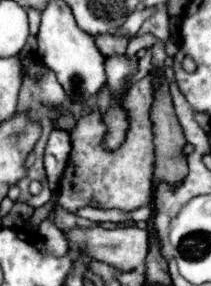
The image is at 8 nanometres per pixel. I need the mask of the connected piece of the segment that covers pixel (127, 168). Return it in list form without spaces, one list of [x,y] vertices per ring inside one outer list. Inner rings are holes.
[[[148,73],[144,79],[136,81],[128,97],[124,99],[124,107],[130,113],[130,129],[126,141],[116,151],[106,151],[102,147],[104,123],[98,111],[90,111],[88,115],[76,121],[72,131],[72,151],[68,165],[60,177],[56,203],[68,211],[76,213],[80,207],[104,207],[104,209],[120,209],[130,213],[138,207],[150,205],[154,199],[154,133],[150,121],[150,109],[156,93],[156,73]]]

